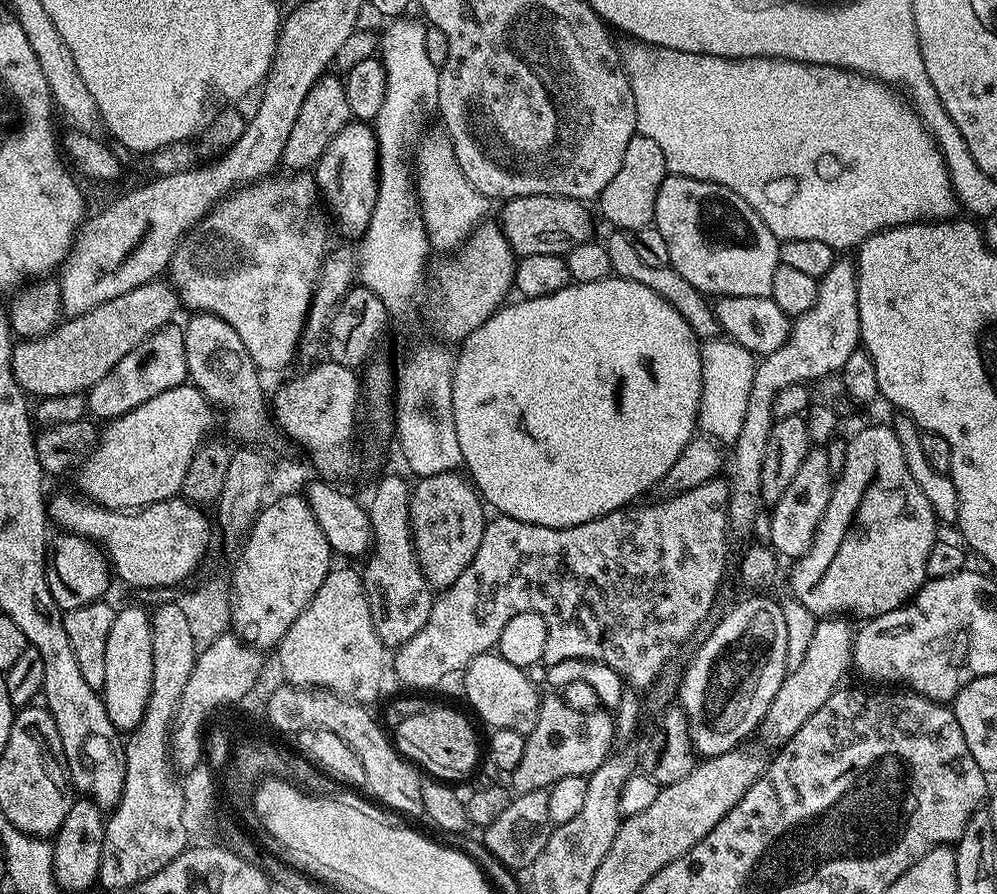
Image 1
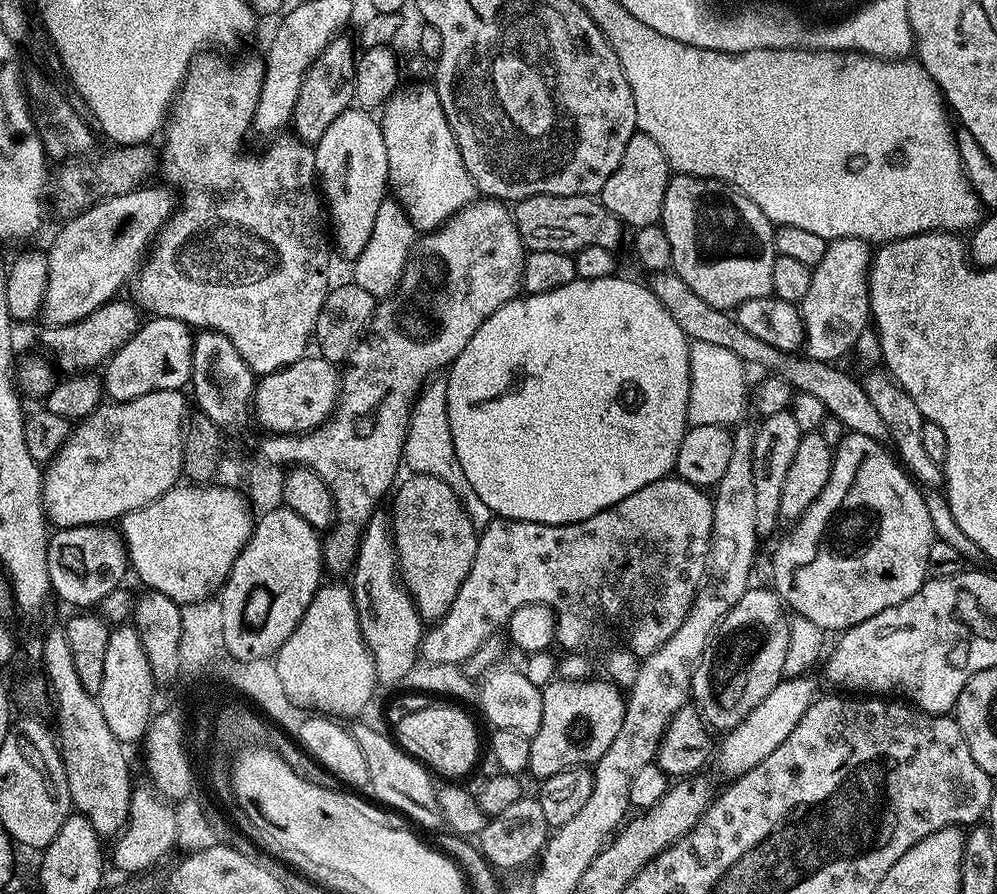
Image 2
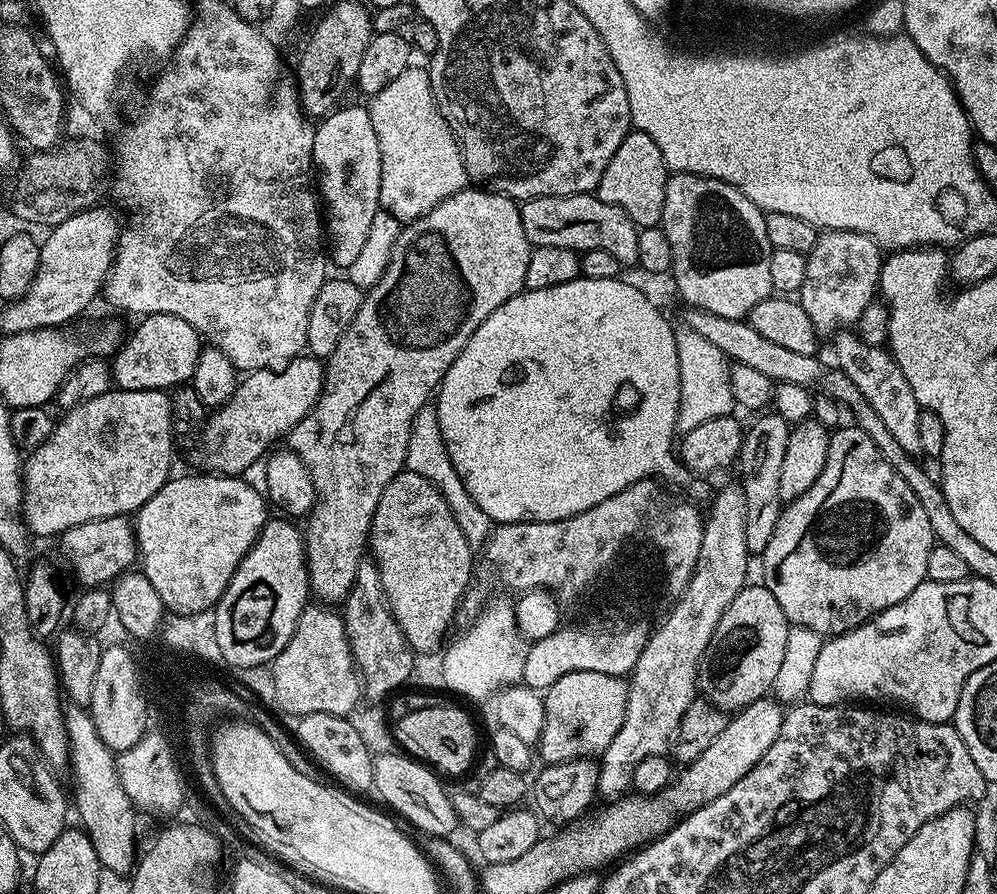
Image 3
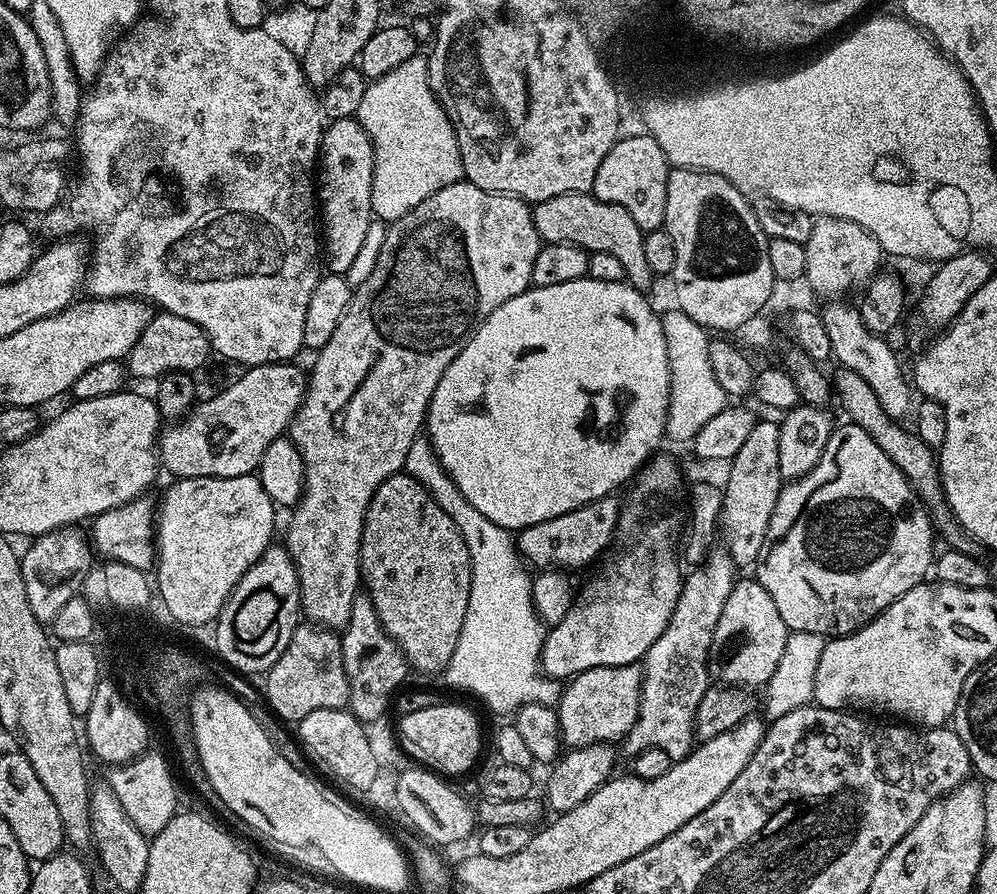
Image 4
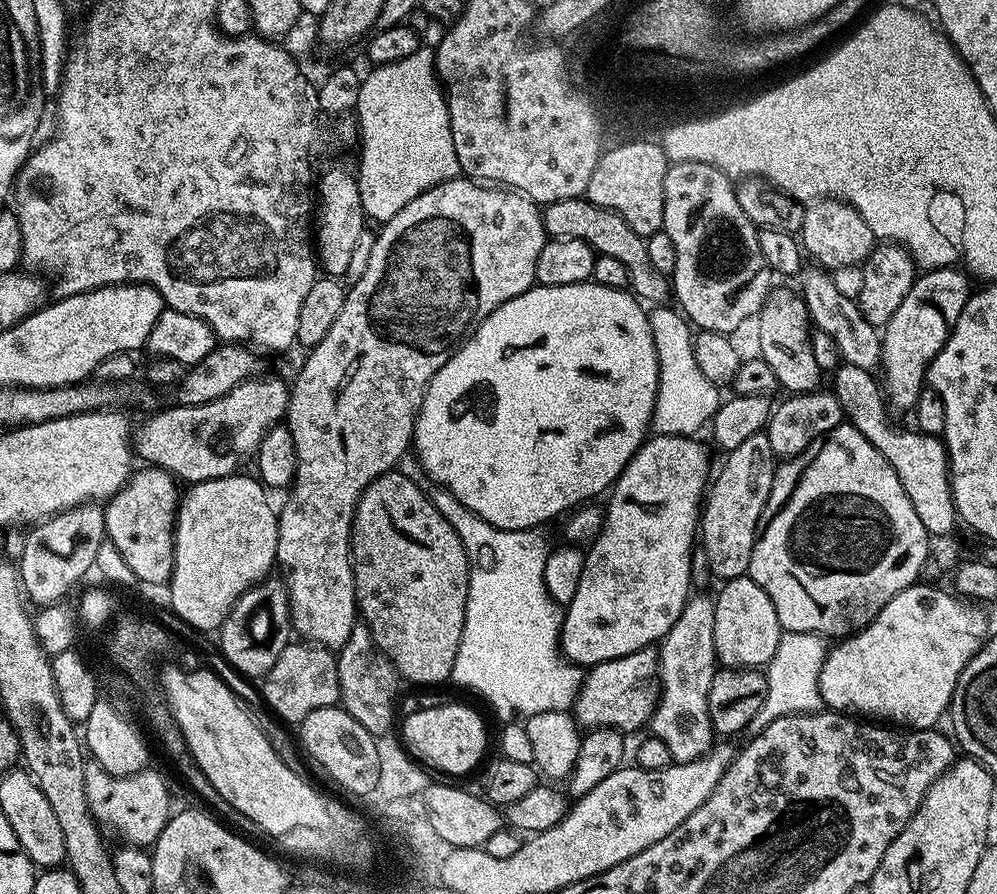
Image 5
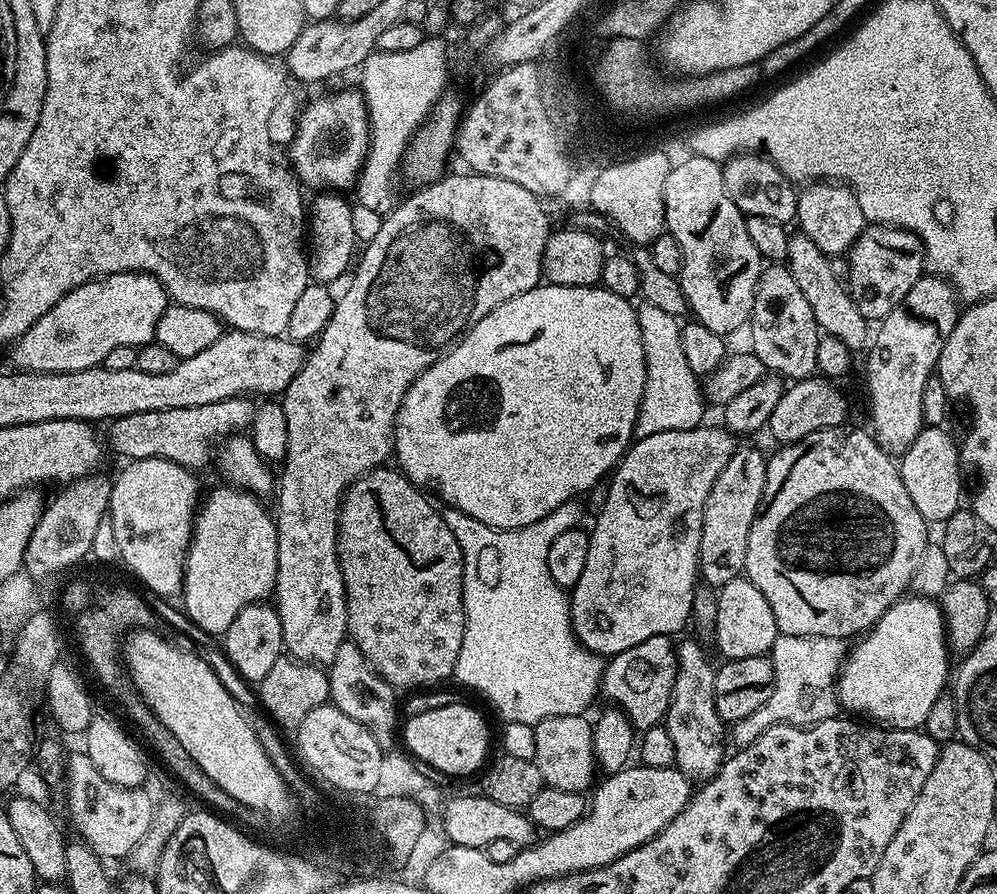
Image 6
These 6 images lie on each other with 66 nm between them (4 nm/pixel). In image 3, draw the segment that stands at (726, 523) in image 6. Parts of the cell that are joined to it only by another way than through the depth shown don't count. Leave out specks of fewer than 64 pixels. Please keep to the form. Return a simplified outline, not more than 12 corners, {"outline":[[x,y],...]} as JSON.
{"outline":[[775,410],[747,425],[738,480],[746,546],[764,553],[782,511],[792,433]]}

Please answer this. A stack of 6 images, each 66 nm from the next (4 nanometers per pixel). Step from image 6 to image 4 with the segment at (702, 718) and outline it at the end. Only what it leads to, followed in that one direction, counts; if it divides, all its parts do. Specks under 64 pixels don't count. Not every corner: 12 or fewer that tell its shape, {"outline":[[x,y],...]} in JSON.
{"outline":[[727,551],[683,577],[642,661],[622,741],[691,754],[710,642],[738,579]]}

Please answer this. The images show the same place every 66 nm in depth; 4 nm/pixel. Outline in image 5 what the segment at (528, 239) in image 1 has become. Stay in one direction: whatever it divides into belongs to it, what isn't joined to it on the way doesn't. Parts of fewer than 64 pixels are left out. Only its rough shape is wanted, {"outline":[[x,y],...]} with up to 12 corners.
{"outline":[[586,198],[547,205],[544,230],[585,240],[626,266],[631,291],[645,305],[670,296],[663,276],[614,210]]}

